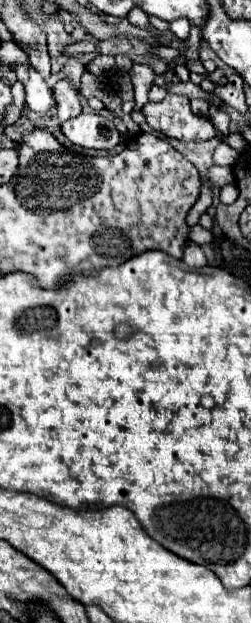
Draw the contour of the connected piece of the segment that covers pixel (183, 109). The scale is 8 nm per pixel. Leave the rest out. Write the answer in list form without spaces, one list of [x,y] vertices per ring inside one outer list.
[[[167,94],[161,102],[147,102],[141,112],[153,130],[169,138],[183,142],[203,142],[215,136],[213,122],[209,118],[195,116],[189,108],[187,96]]]

